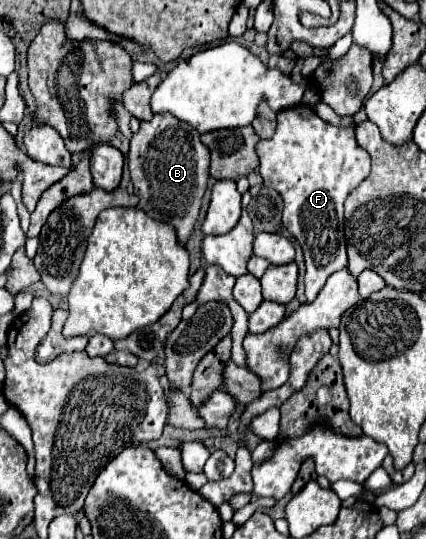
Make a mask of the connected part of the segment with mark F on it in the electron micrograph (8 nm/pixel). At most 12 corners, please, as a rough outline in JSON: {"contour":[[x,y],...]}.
{"contour":[[278,112],[256,146],[306,258],[306,302],[346,268],[344,200],[370,174],[354,128]]}

